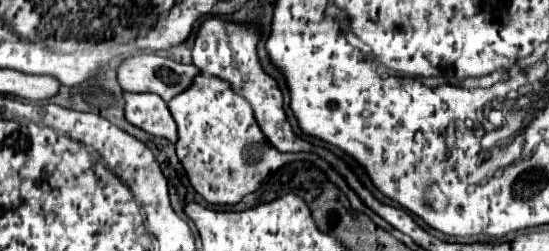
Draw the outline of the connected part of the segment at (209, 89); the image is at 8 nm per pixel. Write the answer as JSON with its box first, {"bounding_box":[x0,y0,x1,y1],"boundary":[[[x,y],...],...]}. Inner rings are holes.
{"bounding_box":[168,76,346,204],"boundary":[[[214,76],[198,78],[198,82],[194,82],[194,86],[190,86],[190,90],[178,94],[178,98],[172,98],[168,102],[168,106],[170,106],[170,112],[174,114],[174,120],[178,122],[178,136],[180,138],[176,142],[176,154],[182,162],[182,166],[186,168],[186,174],[188,174],[194,190],[212,204],[236,204],[236,202],[240,202],[242,196],[260,188],[262,180],[266,180],[272,172],[276,172],[284,164],[298,162],[298,160],[306,160],[306,162],[312,162],[312,164],[316,164],[316,167],[322,168],[322,171],[333,184],[334,180],[346,182],[318,154],[282,154],[270,144],[258,146],[258,143],[265,143],[266,138],[258,124],[254,122],[254,114],[252,114],[250,104],[244,98],[240,98],[238,94],[234,94],[230,90],[230,86],[226,86],[226,82],[222,82],[220,78],[214,78]]]}

